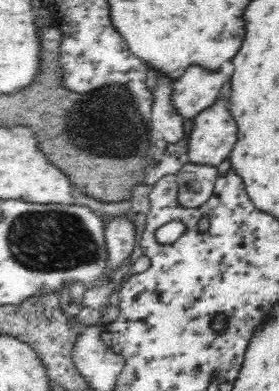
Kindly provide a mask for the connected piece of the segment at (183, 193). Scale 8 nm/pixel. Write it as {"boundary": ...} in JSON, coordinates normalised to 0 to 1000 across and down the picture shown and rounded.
{"boundary":[[[677,412],[634,442],[631,529],[692,535],[735,519],[760,496],[785,448],[778,419]]]}

